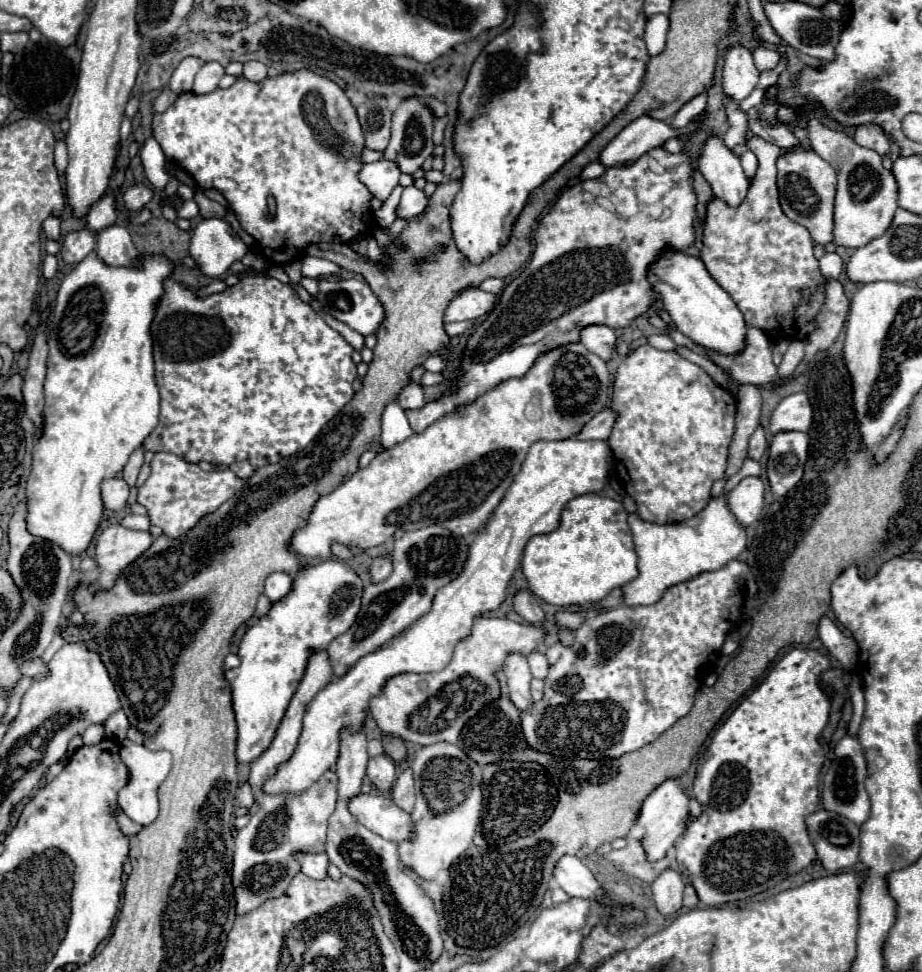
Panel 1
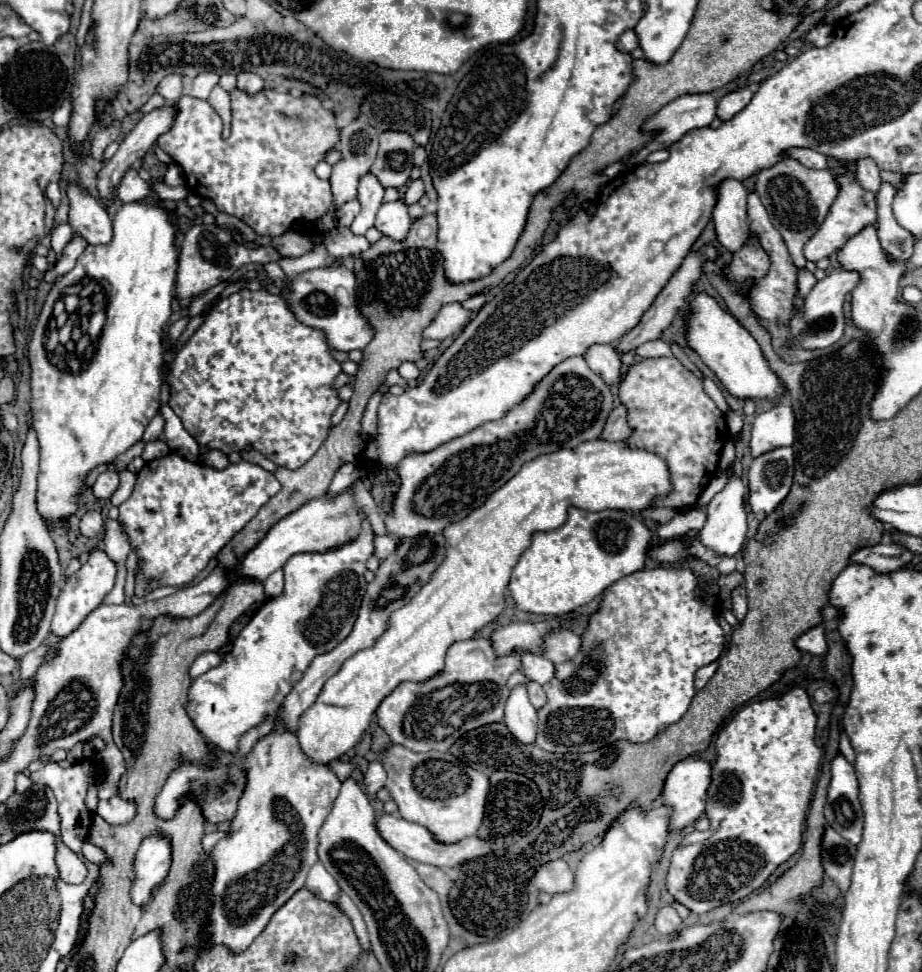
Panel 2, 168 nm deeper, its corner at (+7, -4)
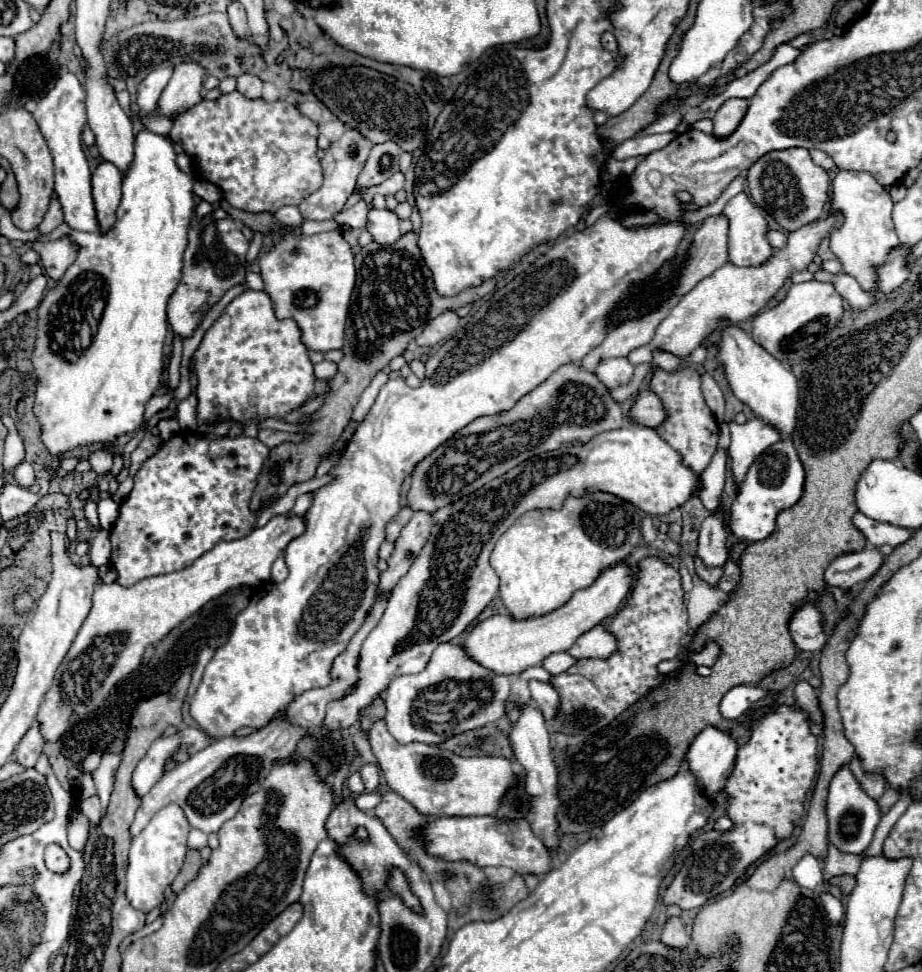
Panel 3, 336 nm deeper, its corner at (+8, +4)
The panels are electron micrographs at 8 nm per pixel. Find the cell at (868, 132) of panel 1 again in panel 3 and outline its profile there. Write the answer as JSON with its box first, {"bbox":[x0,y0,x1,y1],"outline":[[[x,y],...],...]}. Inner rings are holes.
{"bbox":[829,171,899,291],"outline":[[[839,171],[833,179],[833,195],[829,211],[841,211],[845,223],[829,235],[831,251],[841,261],[843,271],[857,279],[865,291],[875,291],[879,283],[877,269],[885,263],[899,239],[893,227],[893,201],[885,187],[869,171]]]}

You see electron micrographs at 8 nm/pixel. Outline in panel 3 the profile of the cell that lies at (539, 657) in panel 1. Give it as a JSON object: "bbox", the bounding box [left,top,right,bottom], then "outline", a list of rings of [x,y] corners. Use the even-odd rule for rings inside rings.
{"bbox":[541,653,575,675],"outline":[[[551,653],[543,663],[541,663],[541,667],[547,671],[547,673],[551,673],[551,675],[557,675],[557,673],[563,673],[563,671],[567,671],[571,665],[575,663],[575,659],[573,657],[569,657],[567,653]]]}

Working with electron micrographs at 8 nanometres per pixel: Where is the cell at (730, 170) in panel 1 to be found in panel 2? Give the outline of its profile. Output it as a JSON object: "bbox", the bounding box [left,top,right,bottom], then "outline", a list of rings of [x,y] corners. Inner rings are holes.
{"bbox":[712,179,750,253],"outline":[[[726,179],[718,185],[718,203],[714,207],[712,221],[722,247],[736,253],[750,239],[750,223],[746,213],[746,189],[740,181]]]}

